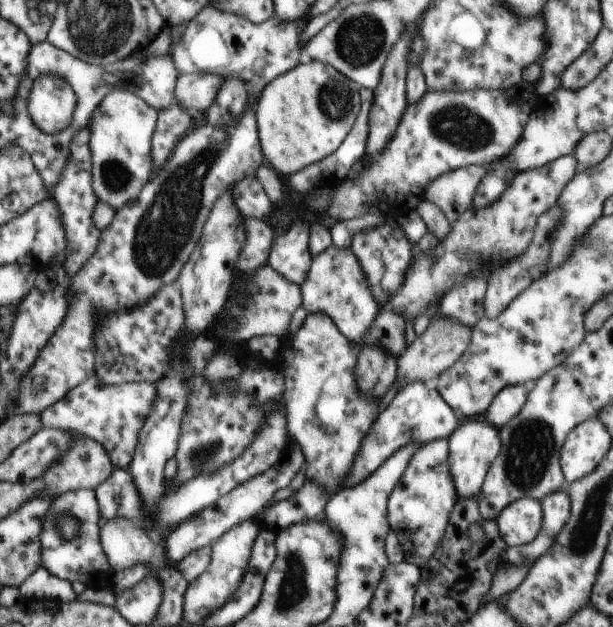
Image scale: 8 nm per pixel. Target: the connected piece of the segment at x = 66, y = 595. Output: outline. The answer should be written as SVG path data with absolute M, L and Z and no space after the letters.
M41 567L33 576L27 577L23 585L18 587L23 598L48 599L62 601L63 603L74 602L78 597L73 591L70 581L65 581L51 575L47 569Z

